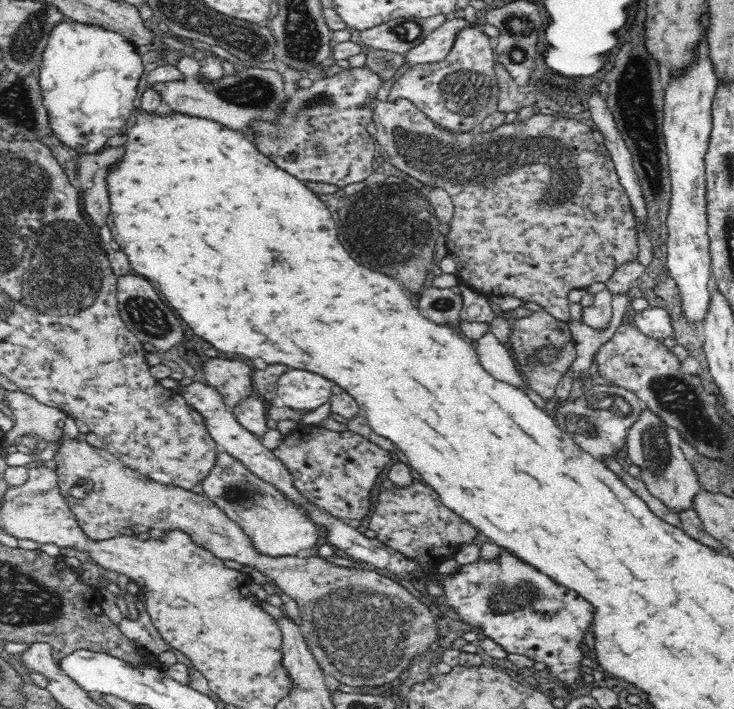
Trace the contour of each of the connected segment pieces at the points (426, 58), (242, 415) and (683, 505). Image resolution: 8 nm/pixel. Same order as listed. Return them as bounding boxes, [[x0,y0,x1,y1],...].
[[404,16,466,73],[232,396,270,442],[625,404,701,512]]

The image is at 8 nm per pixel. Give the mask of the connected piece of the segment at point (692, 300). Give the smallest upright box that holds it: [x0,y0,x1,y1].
[663,44,718,327]

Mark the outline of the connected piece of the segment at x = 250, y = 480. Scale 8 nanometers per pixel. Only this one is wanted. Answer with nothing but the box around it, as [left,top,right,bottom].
[202,450,318,559]

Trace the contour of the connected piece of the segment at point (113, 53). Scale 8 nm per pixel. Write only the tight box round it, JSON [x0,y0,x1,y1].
[39,22,143,154]

